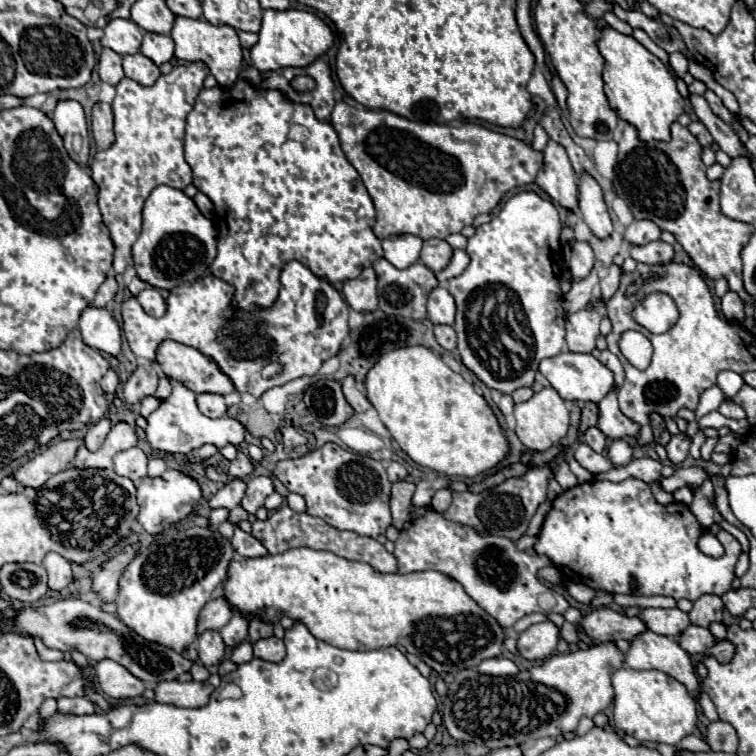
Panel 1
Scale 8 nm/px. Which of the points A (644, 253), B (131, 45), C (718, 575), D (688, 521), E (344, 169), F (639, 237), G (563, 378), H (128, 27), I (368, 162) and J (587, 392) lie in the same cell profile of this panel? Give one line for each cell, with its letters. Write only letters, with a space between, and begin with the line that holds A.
A
B H
C D
E
F
G J
I

